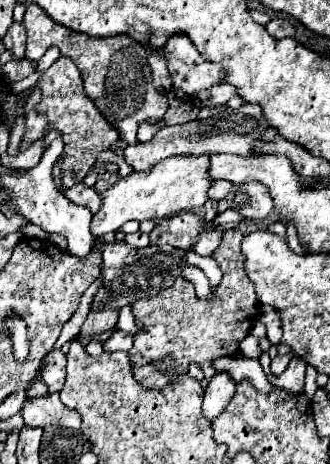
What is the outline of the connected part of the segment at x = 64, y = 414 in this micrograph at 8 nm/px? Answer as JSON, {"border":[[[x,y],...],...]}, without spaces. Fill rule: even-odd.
{"border":[[[57,393],[27,399],[21,407],[21,417],[23,417],[27,427],[59,425],[59,427],[69,427],[69,429],[75,429],[75,431],[81,427],[79,413],[67,409],[61,403]]]}

